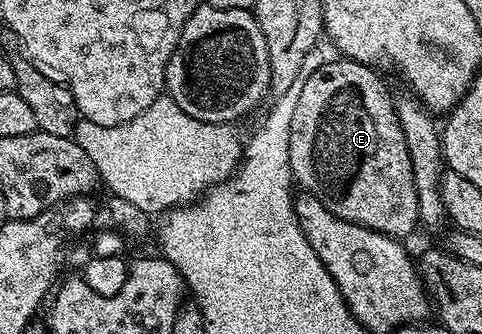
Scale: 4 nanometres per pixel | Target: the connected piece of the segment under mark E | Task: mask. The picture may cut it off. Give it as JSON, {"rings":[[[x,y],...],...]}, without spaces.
{"rings":[[[339,59],[326,61],[324,67],[309,77],[292,114],[292,131],[288,139],[290,171],[293,180],[297,184],[299,181],[305,192],[316,195],[332,215],[389,237],[406,239],[420,225],[416,183],[412,179],[408,143],[404,143],[395,98],[390,98],[389,91],[374,73],[377,72],[369,65]]]}

